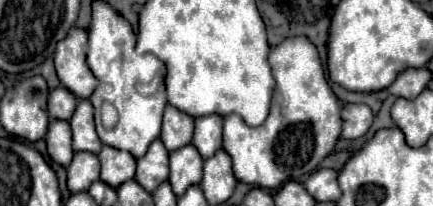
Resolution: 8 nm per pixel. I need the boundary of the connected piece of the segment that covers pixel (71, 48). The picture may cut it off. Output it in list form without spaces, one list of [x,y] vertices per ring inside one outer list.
[[[71,27],[67,39],[59,41],[55,47],[55,69],[57,75],[75,97],[85,99],[97,87],[97,77],[87,65],[87,31]]]

